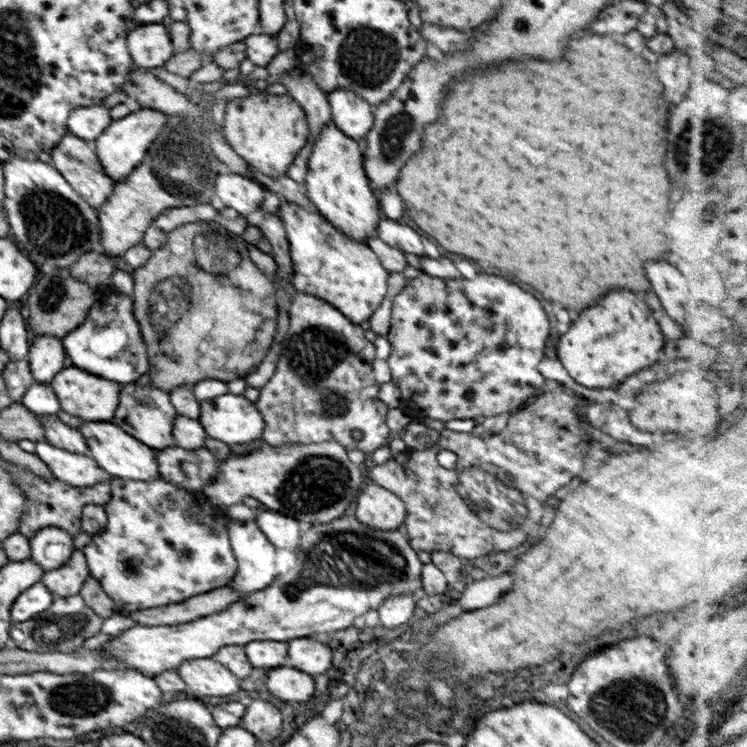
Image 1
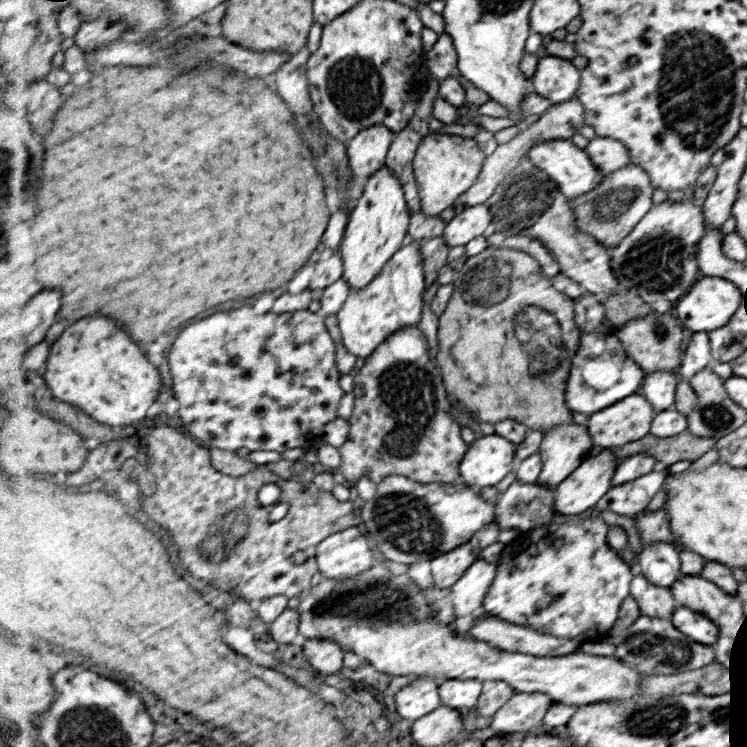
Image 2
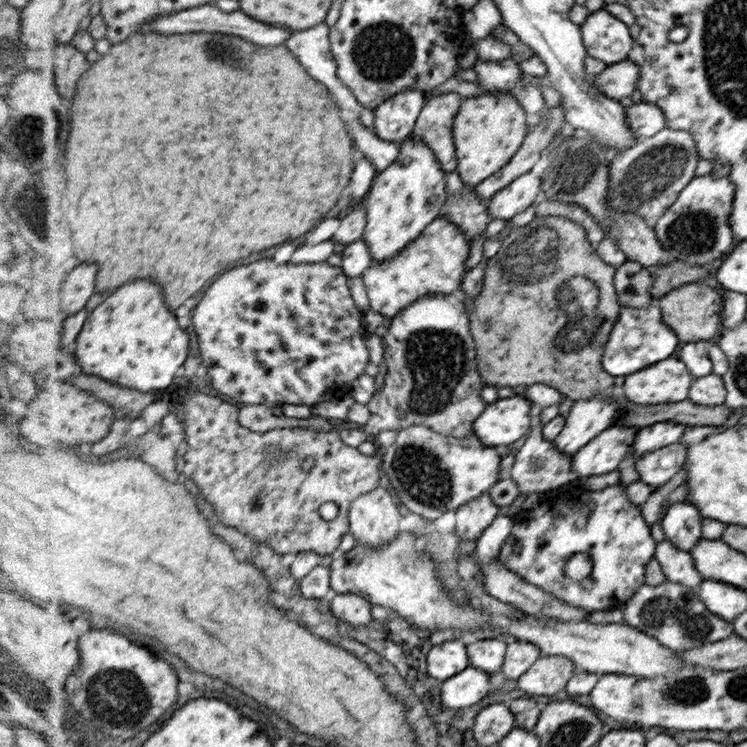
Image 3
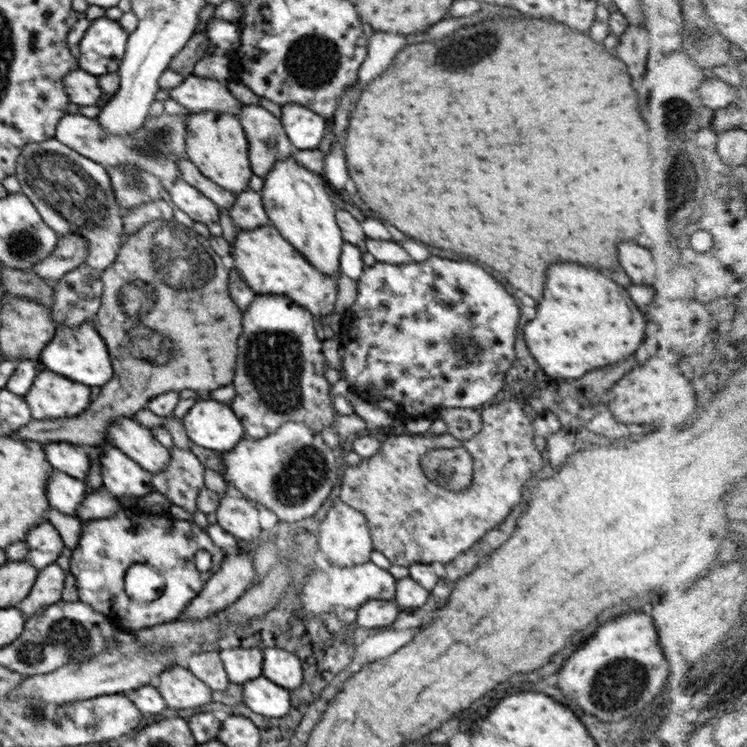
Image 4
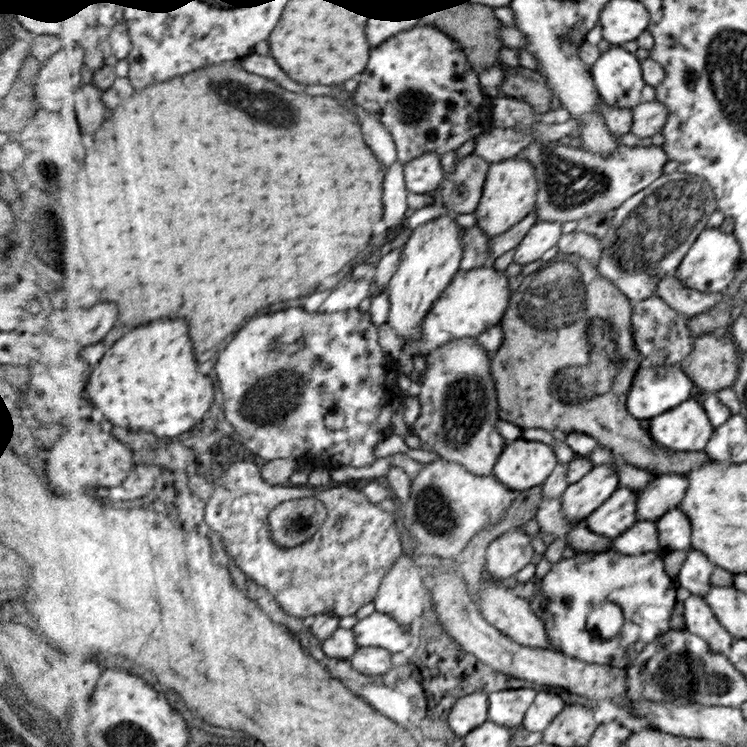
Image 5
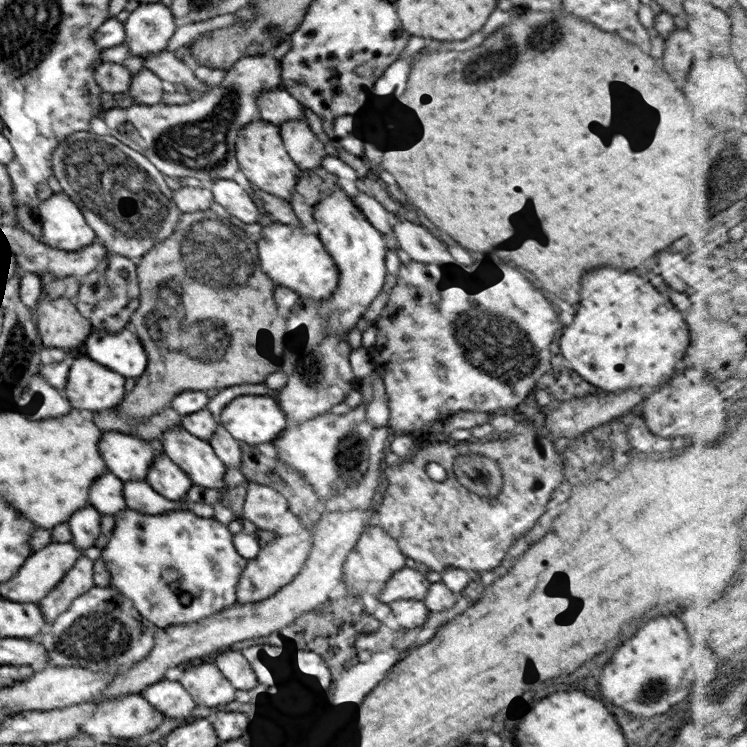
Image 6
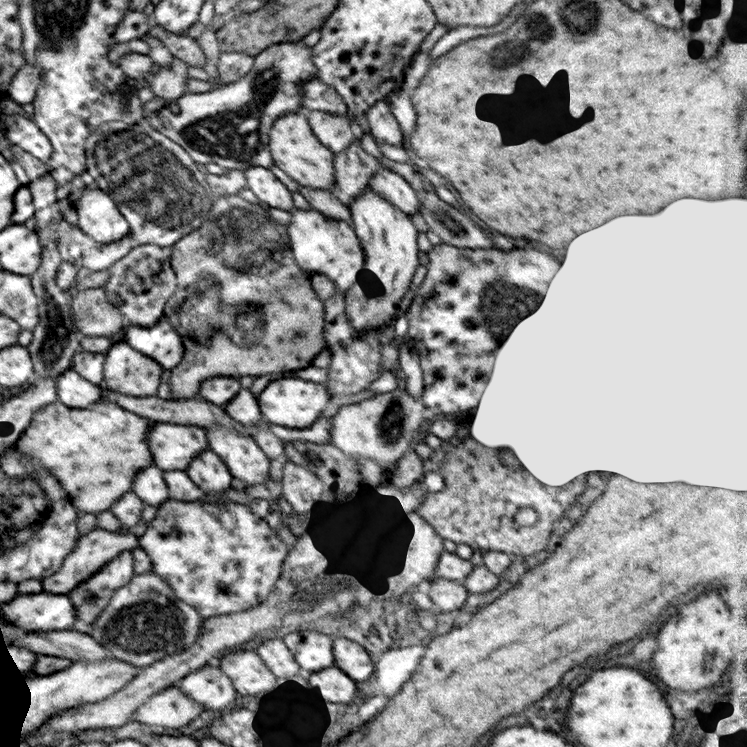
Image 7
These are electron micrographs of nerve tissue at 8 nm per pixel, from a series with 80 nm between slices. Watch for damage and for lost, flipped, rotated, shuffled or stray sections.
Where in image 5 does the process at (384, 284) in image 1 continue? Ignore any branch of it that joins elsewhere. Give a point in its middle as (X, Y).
(477, 299)

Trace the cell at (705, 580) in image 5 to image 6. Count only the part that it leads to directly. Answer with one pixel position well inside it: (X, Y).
(85, 524)

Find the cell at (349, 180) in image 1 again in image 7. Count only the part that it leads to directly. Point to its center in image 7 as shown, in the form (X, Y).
(389, 242)

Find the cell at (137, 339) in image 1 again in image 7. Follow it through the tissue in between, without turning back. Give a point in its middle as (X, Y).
(162, 343)

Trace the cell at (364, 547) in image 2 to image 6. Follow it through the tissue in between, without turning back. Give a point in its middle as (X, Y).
(377, 557)

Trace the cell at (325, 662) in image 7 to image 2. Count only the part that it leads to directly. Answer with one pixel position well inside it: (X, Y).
(459, 695)

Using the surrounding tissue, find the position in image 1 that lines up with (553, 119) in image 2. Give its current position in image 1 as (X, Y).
(149, 84)

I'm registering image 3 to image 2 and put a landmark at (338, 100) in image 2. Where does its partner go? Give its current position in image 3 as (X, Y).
(361, 64)

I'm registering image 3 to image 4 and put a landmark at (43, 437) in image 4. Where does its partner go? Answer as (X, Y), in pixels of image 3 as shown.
(674, 418)

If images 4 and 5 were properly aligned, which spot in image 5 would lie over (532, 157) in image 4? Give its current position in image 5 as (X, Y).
(196, 212)

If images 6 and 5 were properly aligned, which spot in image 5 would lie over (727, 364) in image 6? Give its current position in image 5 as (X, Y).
(46, 416)

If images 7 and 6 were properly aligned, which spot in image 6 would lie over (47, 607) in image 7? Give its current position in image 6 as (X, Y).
(9, 618)

